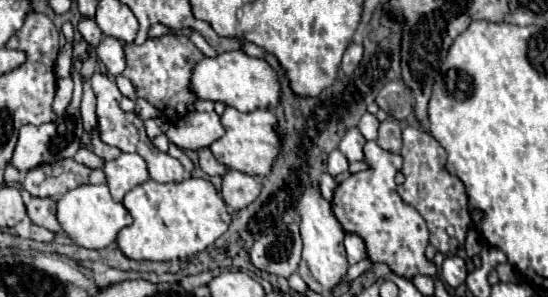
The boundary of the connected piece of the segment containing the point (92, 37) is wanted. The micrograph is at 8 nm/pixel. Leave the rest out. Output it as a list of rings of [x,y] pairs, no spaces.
[[[80,16],[80,22],[78,22],[78,32],[82,34],[82,38],[92,44],[94,48],[100,44],[102,40],[102,30],[96,26],[94,18],[86,18],[86,16]]]

